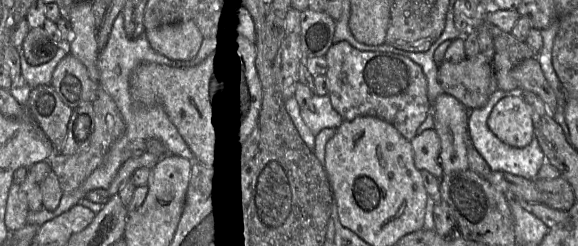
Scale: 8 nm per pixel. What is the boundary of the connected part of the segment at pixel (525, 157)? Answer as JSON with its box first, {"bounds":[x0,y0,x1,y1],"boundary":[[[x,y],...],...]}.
{"bounds":[469,88,546,180],"boundary":[[[497,88],[497,90],[491,94],[487,103],[483,107],[469,110],[469,138],[474,148],[484,158],[492,171],[503,171],[529,180],[534,180],[537,178],[537,174],[541,166],[546,161],[546,157],[537,139],[534,137],[532,142],[526,147],[512,147],[498,139],[498,137],[489,129],[487,125],[487,121],[493,107],[499,100],[510,94],[512,93],[505,92]]]}

